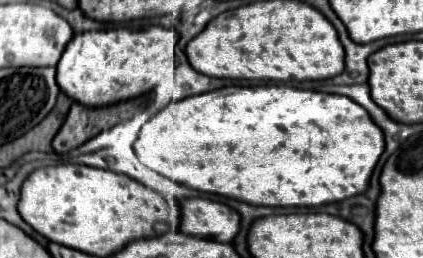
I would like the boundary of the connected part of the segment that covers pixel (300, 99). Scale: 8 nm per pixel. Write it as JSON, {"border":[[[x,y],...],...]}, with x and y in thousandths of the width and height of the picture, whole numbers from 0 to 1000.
{"border":[[[634,326],[612,333],[532,333],[518,349],[499,349],[499,357],[480,357],[466,372],[447,372],[418,395],[395,403],[381,434],[371,434],[366,450],[357,450],[338,496],[324,519],[324,543],[314,558],[314,581],[324,597],[324,612],[333,620],[333,636],[343,636],[348,651],[376,667],[381,682],[404,690],[409,705],[423,705],[433,721],[461,729],[470,744],[494,744],[494,752],[518,752],[518,760],[537,760],[537,767],[556,767],[584,791],[608,791],[608,798],[759,798],[759,791],[778,791],[778,783],[801,783],[830,760],[844,760],[853,744],[868,736],[877,667],[905,589],[905,527],[901,527],[901,496],[891,496],[882,481],[882,465],[872,465],[872,442],[863,434],[863,419],[853,419],[849,403],[835,403],[835,388],[820,388],[816,372],[797,372],[797,364],[768,364],[768,357],[745,357],[745,349],[707,349],[678,326]]]}

